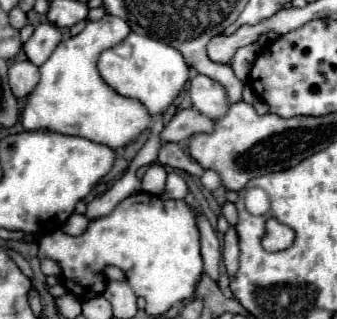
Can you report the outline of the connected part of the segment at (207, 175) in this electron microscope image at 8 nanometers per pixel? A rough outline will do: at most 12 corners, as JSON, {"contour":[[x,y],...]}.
{"contour":[[205,169],[199,177],[201,185],[209,191],[221,185],[219,175]]}

